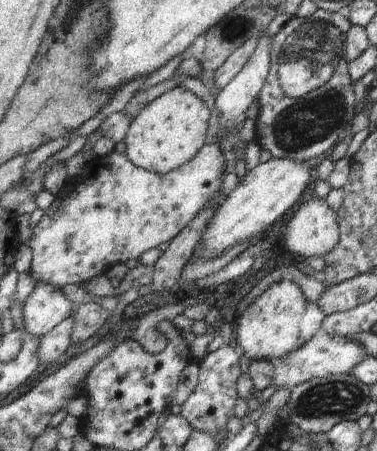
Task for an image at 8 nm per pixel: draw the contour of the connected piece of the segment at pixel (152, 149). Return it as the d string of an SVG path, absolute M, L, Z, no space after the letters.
M182 86L152 100L134 118L124 139L125 155L138 167L156 173L168 173L191 162L206 145L212 111L198 95Z

